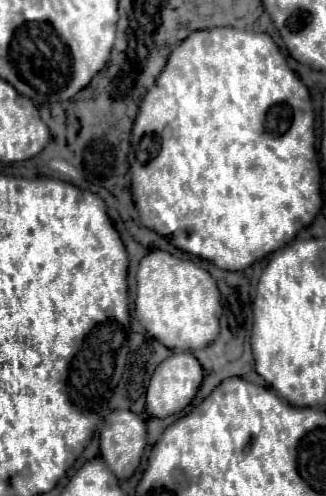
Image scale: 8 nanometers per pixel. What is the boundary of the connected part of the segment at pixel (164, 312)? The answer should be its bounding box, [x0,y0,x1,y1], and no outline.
[136,250,220,346]

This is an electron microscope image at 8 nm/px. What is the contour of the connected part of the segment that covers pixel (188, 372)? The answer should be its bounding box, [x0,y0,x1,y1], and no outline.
[146,352,204,418]

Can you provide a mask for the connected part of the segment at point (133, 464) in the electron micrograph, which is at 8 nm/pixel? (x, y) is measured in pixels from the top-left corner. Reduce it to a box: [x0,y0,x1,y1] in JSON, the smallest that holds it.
[100,410,146,480]

